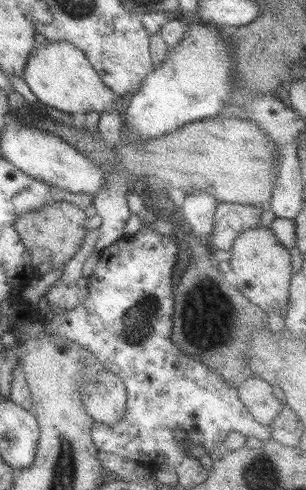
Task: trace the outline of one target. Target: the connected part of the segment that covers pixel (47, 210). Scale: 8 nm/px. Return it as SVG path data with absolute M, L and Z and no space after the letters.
M51 201L17 216L12 226L30 255L30 265L36 275L43 276L67 264L83 242L86 220L83 210L65 201Z

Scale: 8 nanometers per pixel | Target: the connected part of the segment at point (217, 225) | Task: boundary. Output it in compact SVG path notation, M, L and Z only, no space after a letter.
M217 203L213 213L210 250L230 251L231 244L241 232L259 226L262 209L246 204Z

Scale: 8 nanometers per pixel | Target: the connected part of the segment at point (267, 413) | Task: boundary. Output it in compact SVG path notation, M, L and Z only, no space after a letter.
M252 377L236 388L239 400L259 424L268 425L283 409L283 404L275 398L271 387L258 377Z

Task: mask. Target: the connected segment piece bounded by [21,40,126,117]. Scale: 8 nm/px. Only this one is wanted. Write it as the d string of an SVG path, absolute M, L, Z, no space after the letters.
M65 40L47 41L43 47L33 47L21 77L42 107L50 106L69 115L80 117L93 110L98 113L111 112L126 103L125 98L113 93L97 77L85 53Z

